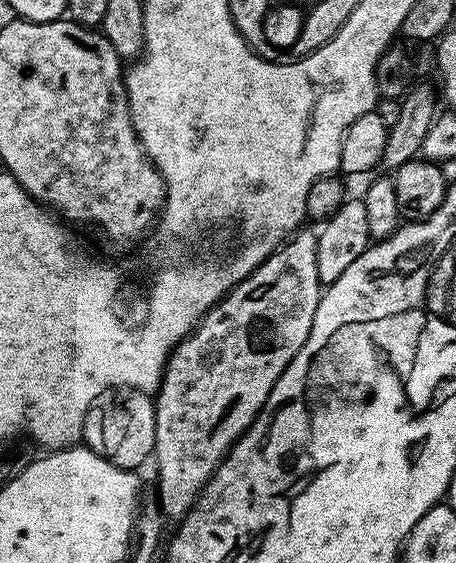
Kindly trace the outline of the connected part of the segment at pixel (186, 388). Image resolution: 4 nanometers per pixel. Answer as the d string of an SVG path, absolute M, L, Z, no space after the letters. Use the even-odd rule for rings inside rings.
M300 230L290 237L279 247L279 250L272 254L268 260L261 262L257 270L253 270L240 284L236 284L219 303L210 308L203 319L191 329L189 335L178 341L170 349L163 368L163 381L159 384L159 393L154 393L153 399L156 410L156 444L153 455L153 465L159 471L159 500L157 507L168 521L178 522L187 515L187 511L195 505L195 499L202 492L210 480L211 475L219 469L220 462L227 457L229 450L247 433L248 426L257 418L259 411L265 406L277 378L281 378L283 371L293 362L293 358L305 346L309 338L309 330L313 330L313 314L317 314L321 285L317 278L317 235L314 231L306 232Z

